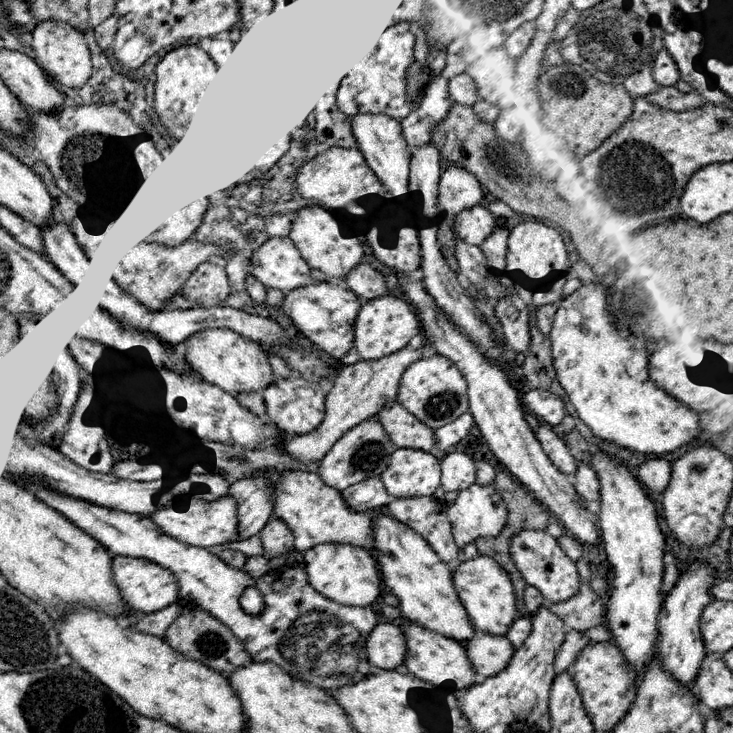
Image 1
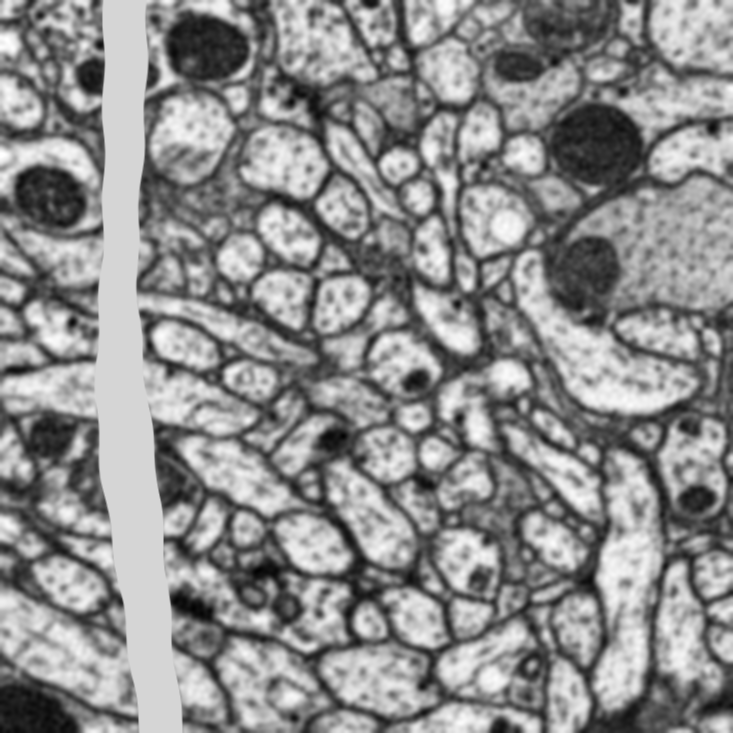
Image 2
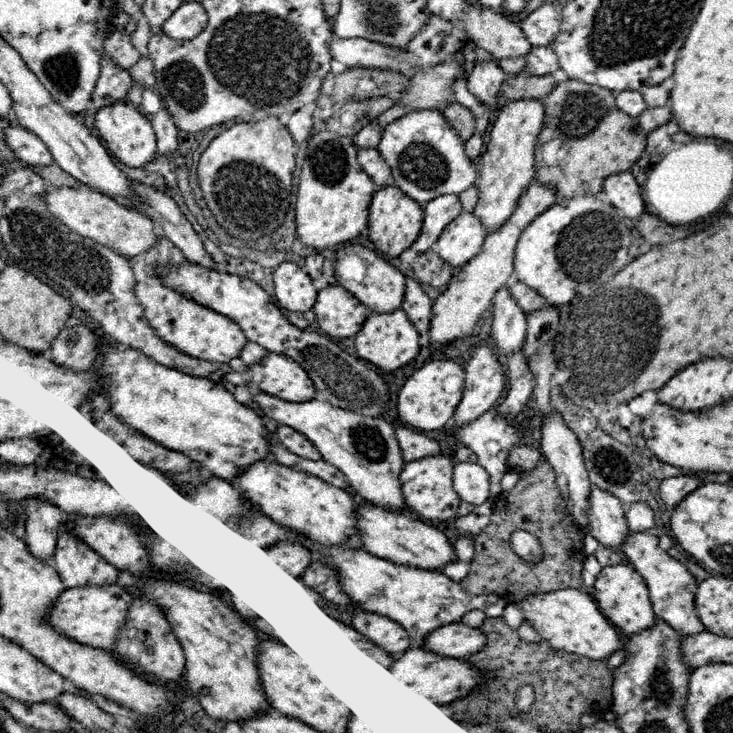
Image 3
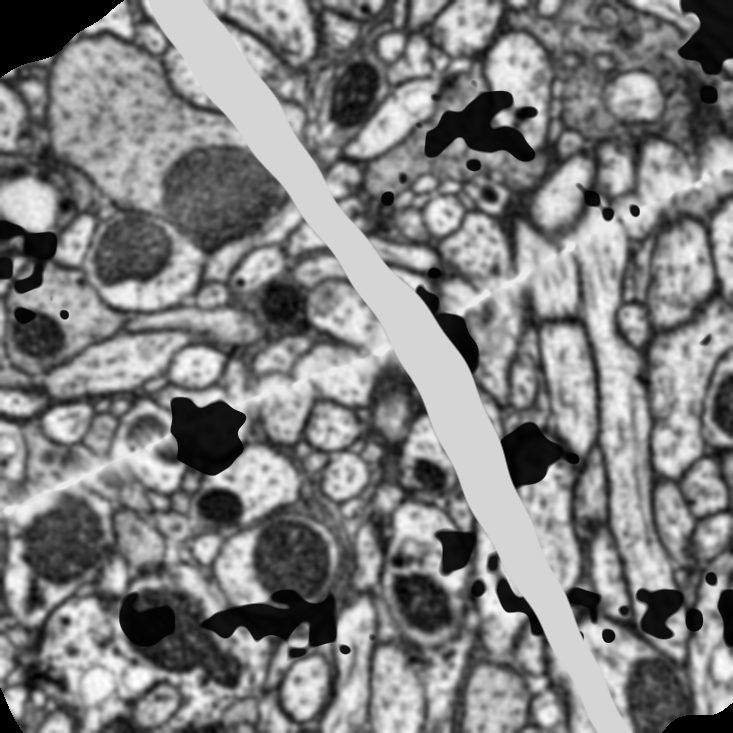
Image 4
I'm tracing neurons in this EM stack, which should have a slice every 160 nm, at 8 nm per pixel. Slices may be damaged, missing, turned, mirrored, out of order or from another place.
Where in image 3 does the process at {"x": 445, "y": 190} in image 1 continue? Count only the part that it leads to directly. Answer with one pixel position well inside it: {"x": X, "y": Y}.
{"x": 440, "y": 212}

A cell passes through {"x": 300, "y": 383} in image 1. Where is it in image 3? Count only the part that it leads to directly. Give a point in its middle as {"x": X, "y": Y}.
{"x": 281, "y": 376}

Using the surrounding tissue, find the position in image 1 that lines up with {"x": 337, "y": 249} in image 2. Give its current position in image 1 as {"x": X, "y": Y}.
{"x": 382, "y": 276}

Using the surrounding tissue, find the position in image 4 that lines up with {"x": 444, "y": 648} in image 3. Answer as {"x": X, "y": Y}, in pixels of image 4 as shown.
{"x": 610, "y": 153}

